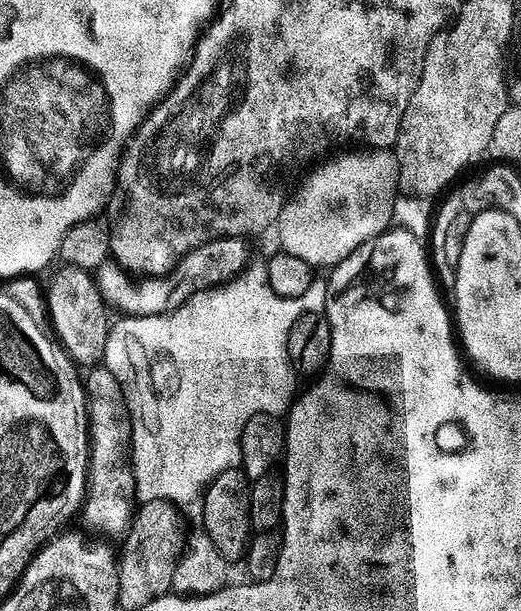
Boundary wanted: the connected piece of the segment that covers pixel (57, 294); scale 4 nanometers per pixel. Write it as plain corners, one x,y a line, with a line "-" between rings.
64,265
46,285
46,300
51,332
62,349
80,367
96,367
103,362
110,328
109,306
105,305
89,270

